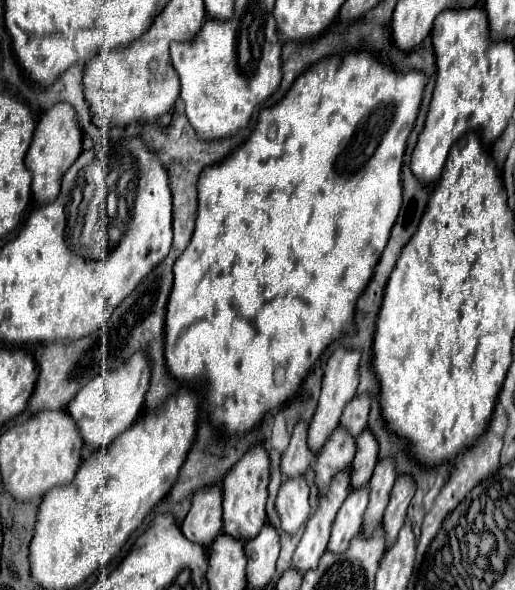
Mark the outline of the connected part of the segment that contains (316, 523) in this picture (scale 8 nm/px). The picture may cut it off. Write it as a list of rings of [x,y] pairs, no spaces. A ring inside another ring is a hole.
[[[350,469],[344,473],[338,473],[328,489],[326,495],[320,497],[320,505],[316,513],[308,519],[306,531],[294,551],[294,569],[300,573],[306,573],[310,569],[318,567],[318,561],[322,553],[326,551],[328,539],[330,539],[330,529],[334,523],[334,517],[344,503],[346,495],[350,489]]]

